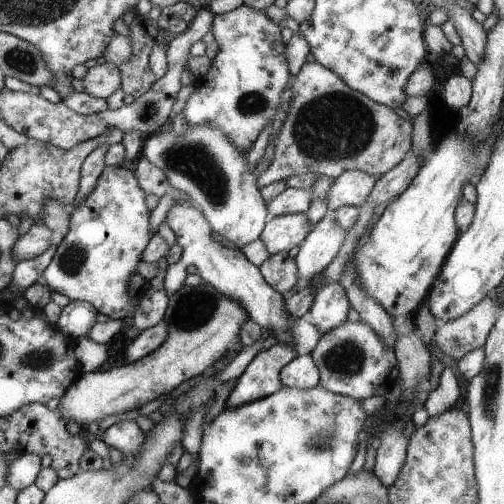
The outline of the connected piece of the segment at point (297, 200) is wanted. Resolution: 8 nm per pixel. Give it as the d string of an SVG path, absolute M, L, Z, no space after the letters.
M285 187L282 192L266 203L267 219L277 215L305 213L311 198L311 189Z

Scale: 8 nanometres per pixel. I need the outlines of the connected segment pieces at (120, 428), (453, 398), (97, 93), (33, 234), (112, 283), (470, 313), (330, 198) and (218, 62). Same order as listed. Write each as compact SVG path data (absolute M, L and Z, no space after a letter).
M124 421L110 425L101 436L101 442L108 447L116 448L122 454L133 455L145 440L144 433L135 421Z
M447 366L441 371L435 389L431 389L427 398L424 398L423 408L429 417L434 417L450 409L457 402L459 394L461 392L457 386L457 379L453 375L453 370Z
M113 63L88 68L81 80L85 93L94 97L101 97L104 100L120 88L120 72Z
M33 223L23 236L17 238L11 256L19 261L35 258L51 246L52 236L52 230L43 223Z
M105 165L103 170L99 173L93 188L90 190L90 194L83 198L83 202L81 204L76 204L74 209L69 211L70 221L68 222L68 227L65 235L59 245L57 245L55 253L51 257L49 264L45 267L45 270L42 272L41 282L47 285L47 288L51 292L57 292L59 294L63 294L69 298L70 301L85 301L89 304L93 305L93 308L98 313L105 314L109 319L129 319L131 318L138 302L139 298L134 296L129 296L127 293L127 284L129 282L130 277L137 274L135 270L135 266L137 266L137 262L142 260L142 250L145 248L145 245L149 242L151 238L151 233L149 233L149 222L147 218L149 218L149 210L145 207L145 202L143 201L145 198L145 193L139 188L137 179L135 178L134 172L130 171L128 168L120 167L120 166L111 166Z
M487 295L456 319L438 324L437 348L457 361L470 350L481 347L501 306L499 299Z
M358 171L342 172L327 190L326 208L336 209L343 205L360 205L372 191L379 177Z
M239 5L237 8L216 14L213 17L210 30L218 44L218 50L210 62L210 68L202 77L195 79L195 91L187 98L183 106L183 114L189 125L208 124L225 133L239 152L245 154L251 148L257 135L273 115L279 104L279 95L287 82L288 64L284 57L285 45L281 41L280 25L274 24L264 13Z

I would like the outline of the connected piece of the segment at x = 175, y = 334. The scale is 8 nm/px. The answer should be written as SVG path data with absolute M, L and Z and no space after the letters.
M199 283L196 287L182 285L172 295L168 295L168 301L163 312L162 322L165 323L167 332L165 340L148 355L142 356L130 363L119 364L109 370L82 370L78 377L73 380L59 397L59 404L56 409L60 412L61 418L67 422L73 419L82 429L91 424L99 423L102 418L109 414L123 413L127 410L139 409L150 400L163 398L181 382L194 377L218 360L231 346L232 340L238 338L240 326L249 319L245 309L232 298L223 296L216 288L207 283Z

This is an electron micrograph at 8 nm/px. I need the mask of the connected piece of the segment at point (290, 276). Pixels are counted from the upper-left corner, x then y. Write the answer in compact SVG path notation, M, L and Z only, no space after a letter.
M287 251L278 252L269 255L258 267L265 282L273 288L273 290L276 290L284 299L289 298L289 290L297 285L298 279L294 258L290 258L287 255Z

